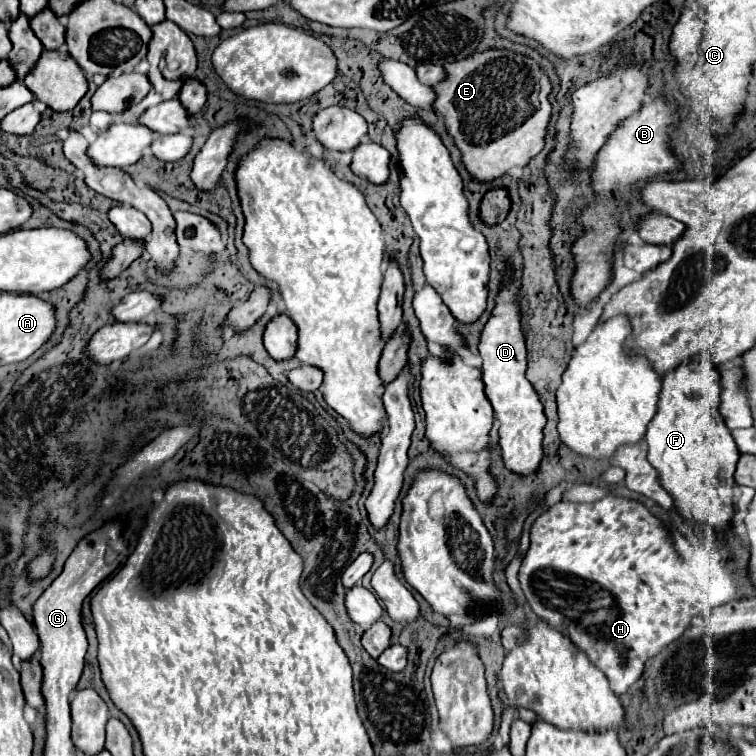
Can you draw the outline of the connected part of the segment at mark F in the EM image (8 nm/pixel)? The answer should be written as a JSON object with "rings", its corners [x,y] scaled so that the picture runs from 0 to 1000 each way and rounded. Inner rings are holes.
{"rings":[[[921,470],[878,493],[868,538],[870,544],[857,560],[852,581],[857,586],[857,610],[868,618],[873,639],[889,652],[902,684],[915,692],[942,694],[944,702],[960,702],[974,679],[971,620],[979,599],[950,544],[950,485],[939,475]]]}

